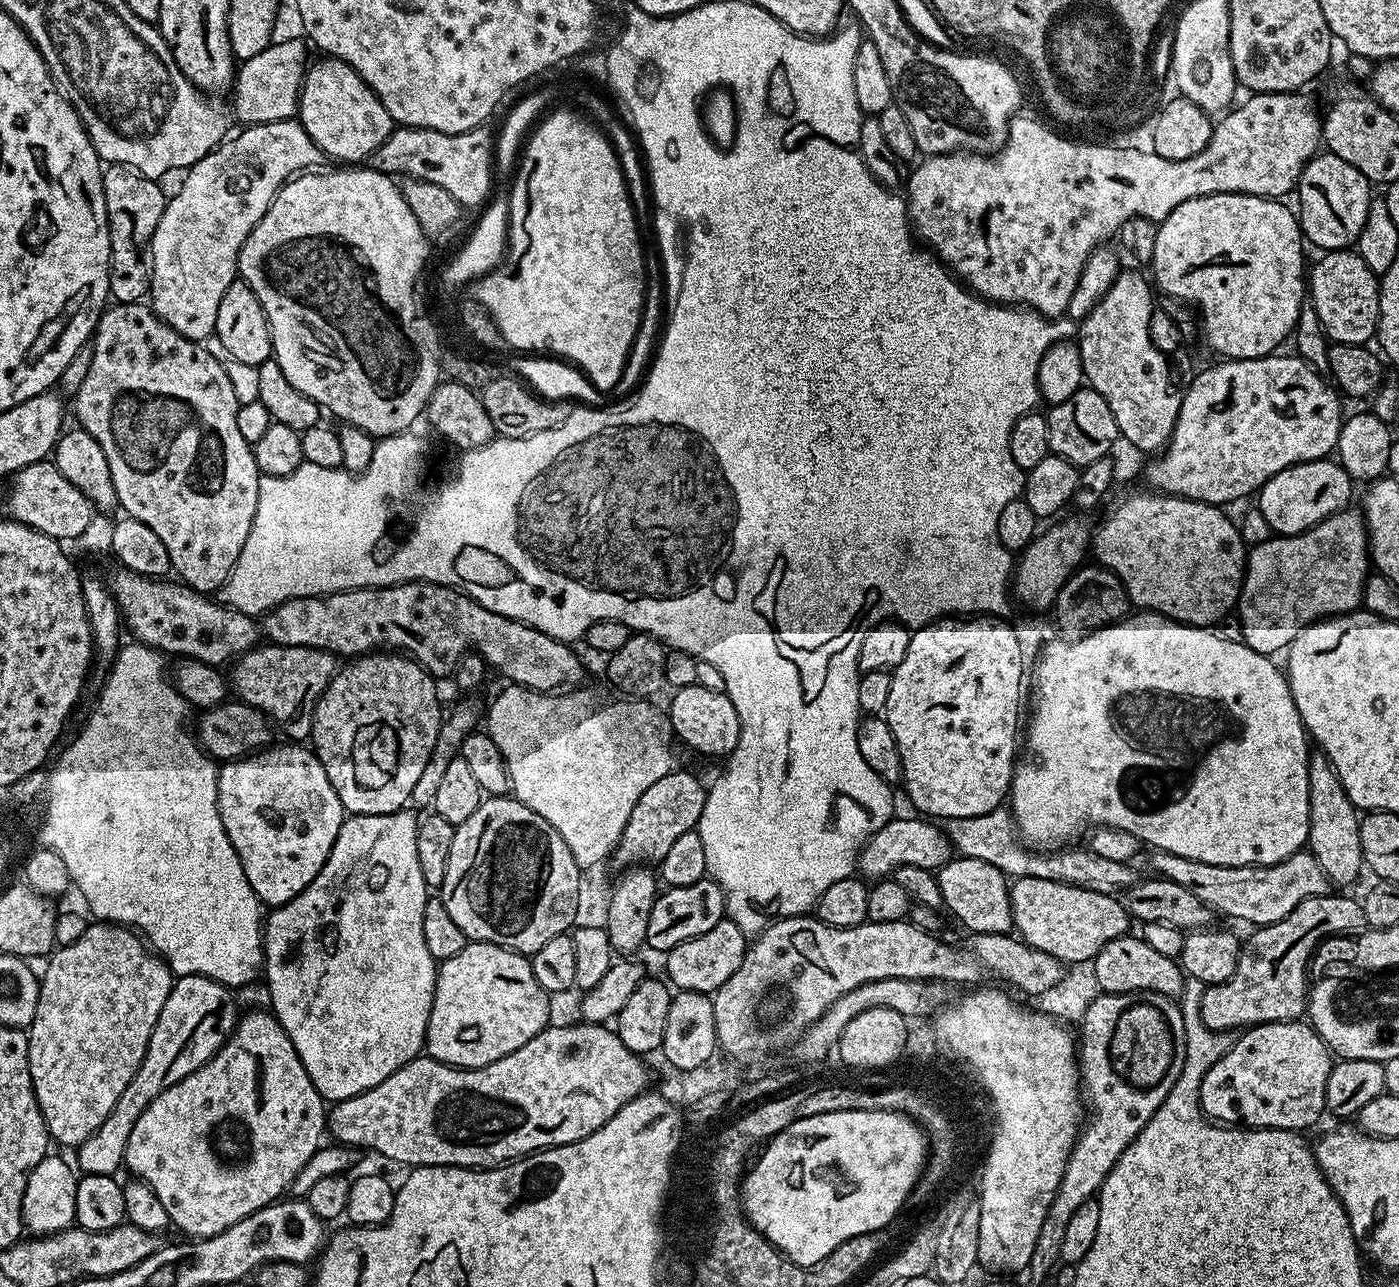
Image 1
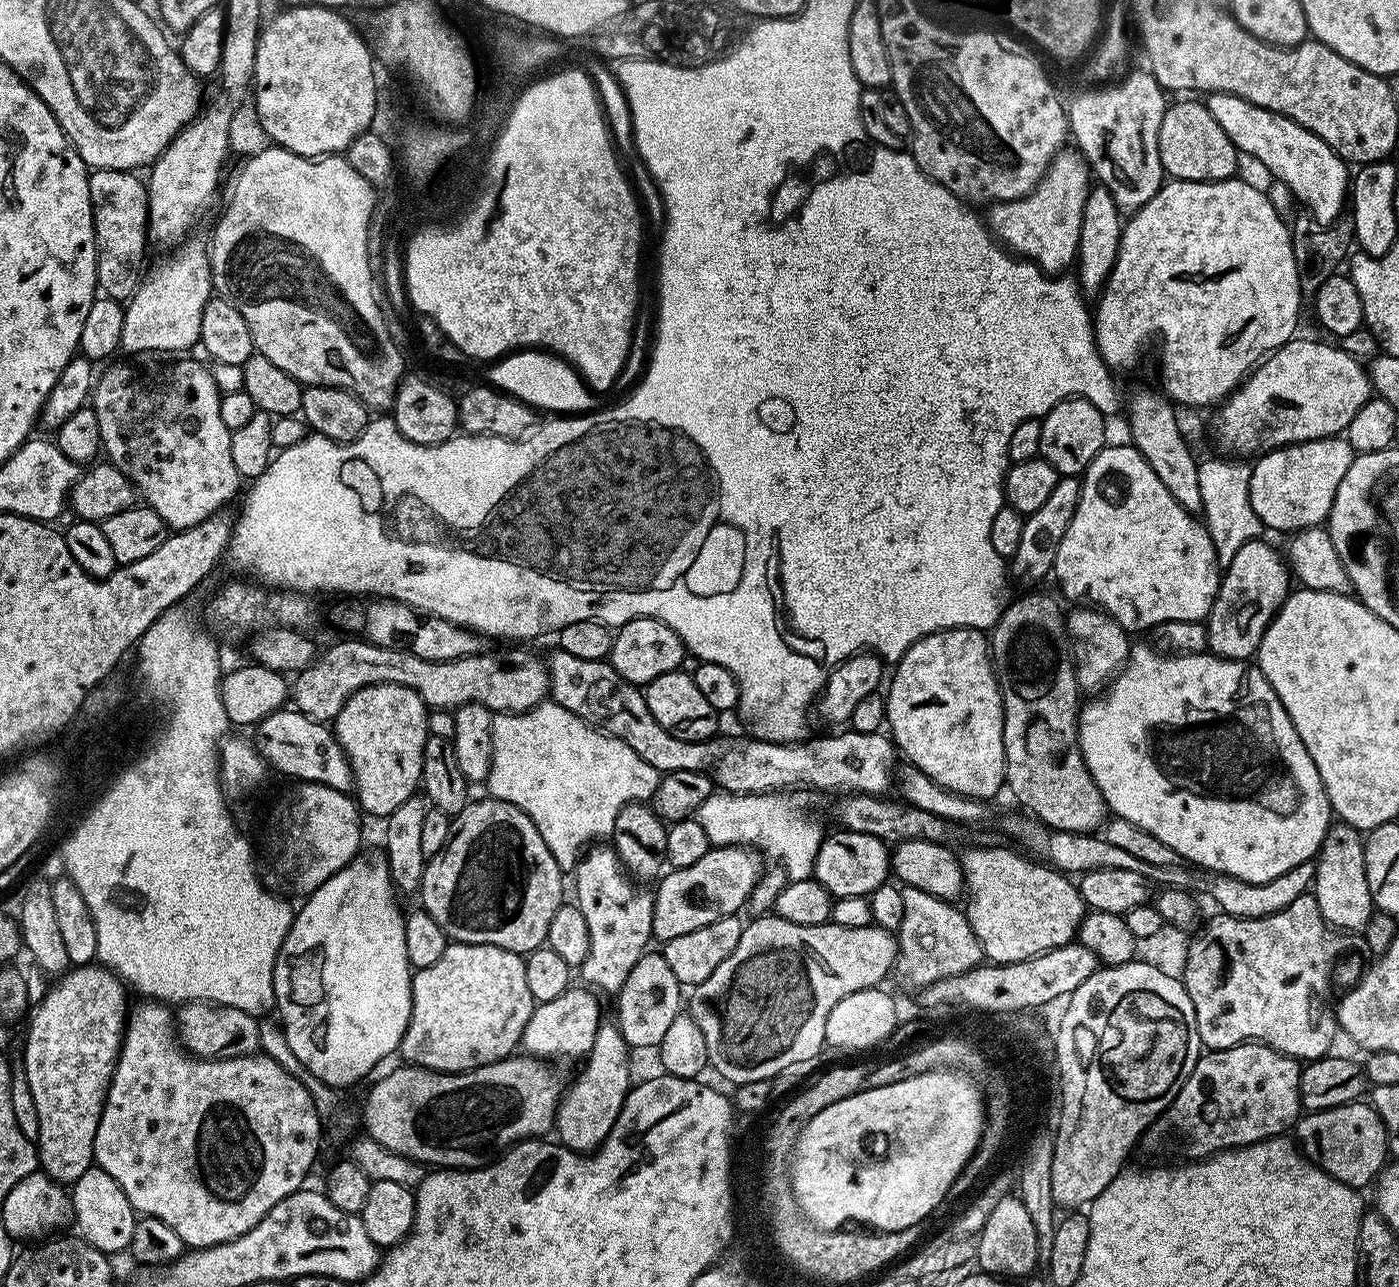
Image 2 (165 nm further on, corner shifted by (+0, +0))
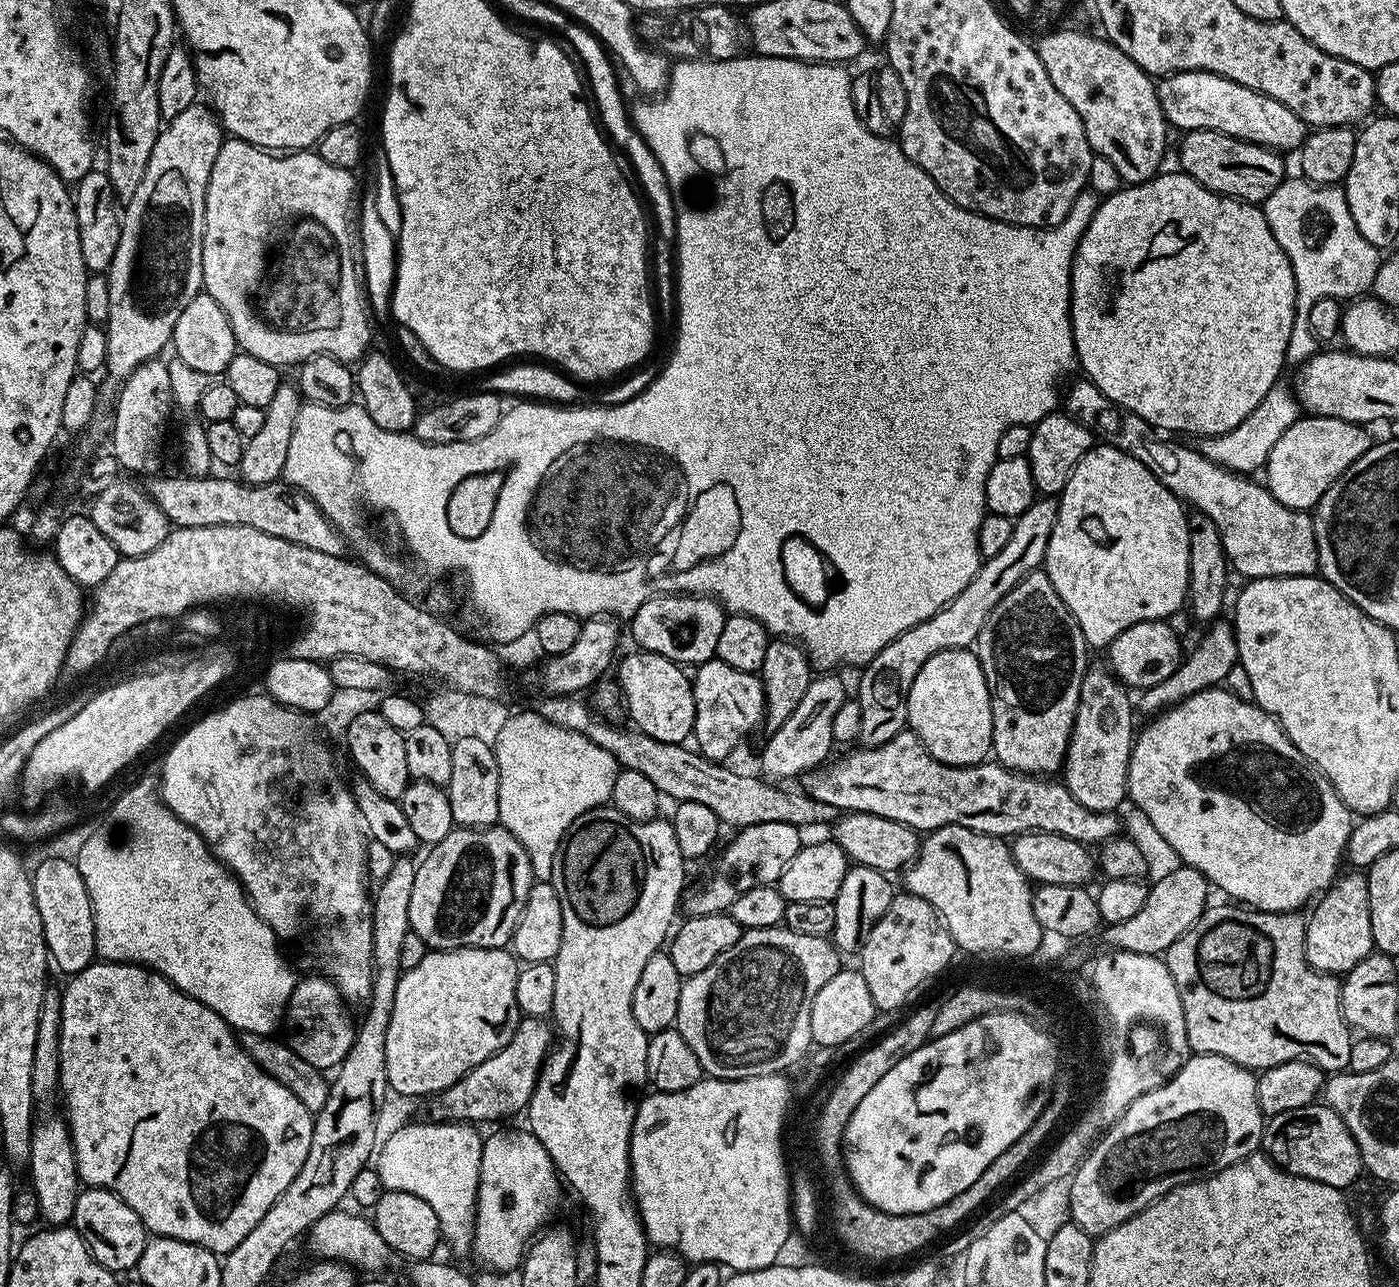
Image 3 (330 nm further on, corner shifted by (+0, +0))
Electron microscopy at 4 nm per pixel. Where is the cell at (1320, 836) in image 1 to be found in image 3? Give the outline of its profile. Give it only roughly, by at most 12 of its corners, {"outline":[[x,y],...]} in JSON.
{"outline":[[1337,875],[1304,926],[1309,966],[1346,974],[1374,951],[1367,875]]}

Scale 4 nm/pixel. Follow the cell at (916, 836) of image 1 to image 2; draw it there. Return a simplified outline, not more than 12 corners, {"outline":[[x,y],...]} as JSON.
{"outline":[[836,830],[814,878],[833,897],[871,897],[890,880],[890,848]]}

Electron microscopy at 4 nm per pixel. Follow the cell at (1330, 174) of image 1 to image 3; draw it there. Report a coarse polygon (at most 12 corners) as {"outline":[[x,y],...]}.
{"outline":[[1213,72],[1156,92],[1173,129],[1225,132],[1295,153],[1306,125],[1282,102]]}

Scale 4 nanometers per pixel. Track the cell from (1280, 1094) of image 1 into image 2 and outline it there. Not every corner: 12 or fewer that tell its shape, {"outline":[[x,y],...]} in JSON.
{"outline":[[1205,1051],[1139,1151],[1195,1162],[1285,1135],[1296,1057]]}

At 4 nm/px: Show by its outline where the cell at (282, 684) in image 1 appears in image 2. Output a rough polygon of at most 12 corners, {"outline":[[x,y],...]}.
{"outline":[[363,638],[295,673],[290,704],[335,721],[366,686],[432,710],[529,712],[548,665],[524,646],[430,662]]}

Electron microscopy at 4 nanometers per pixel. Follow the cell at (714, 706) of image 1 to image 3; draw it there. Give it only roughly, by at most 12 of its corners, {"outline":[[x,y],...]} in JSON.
{"outline":[[662,654],[620,664],[626,716],[684,744],[696,726],[692,680]]}

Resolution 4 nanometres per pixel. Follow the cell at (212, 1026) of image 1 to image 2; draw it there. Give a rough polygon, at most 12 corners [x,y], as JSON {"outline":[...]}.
{"outline":[[189,1002],[178,1039],[202,1060],[261,1051],[257,1017]]}

